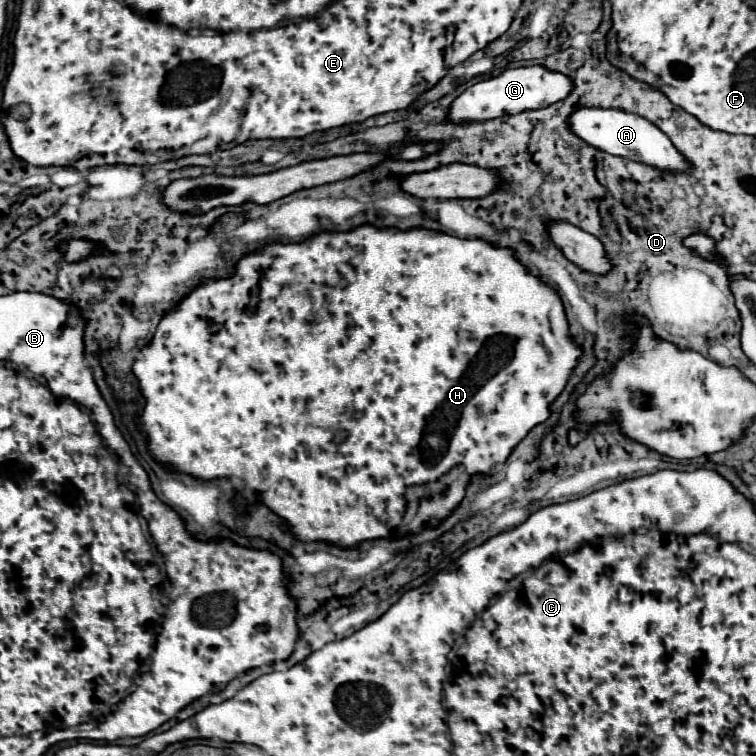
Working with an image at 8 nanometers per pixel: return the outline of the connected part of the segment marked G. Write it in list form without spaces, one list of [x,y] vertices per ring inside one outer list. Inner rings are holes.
[[[525,66],[525,68],[513,68],[503,70],[499,76],[487,78],[483,82],[477,82],[469,86],[453,104],[449,110],[451,122],[469,122],[469,120],[491,120],[505,114],[519,114],[525,110],[545,108],[559,100],[565,100],[573,90],[573,80],[567,74],[549,70],[545,66]]]

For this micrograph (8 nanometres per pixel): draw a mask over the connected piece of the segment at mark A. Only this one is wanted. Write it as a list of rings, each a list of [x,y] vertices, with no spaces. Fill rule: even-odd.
[[[581,108],[577,112],[571,114],[569,118],[571,130],[583,138],[587,144],[591,144],[597,150],[621,156],[621,158],[629,158],[641,164],[647,164],[651,168],[663,170],[663,172],[673,172],[673,174],[683,174],[691,168],[689,160],[673,146],[673,142],[649,120],[631,114],[631,112],[623,112],[623,110],[605,110],[605,108]]]

